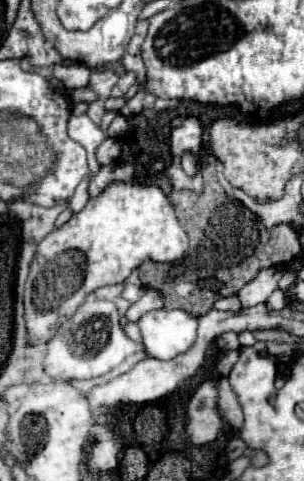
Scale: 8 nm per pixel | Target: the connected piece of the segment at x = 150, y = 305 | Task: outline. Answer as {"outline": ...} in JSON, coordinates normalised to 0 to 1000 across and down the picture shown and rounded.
{"outline":[[[480,601],[474,613],[414,647],[414,659],[421,659],[421,667],[447,672],[447,667],[461,667],[461,659],[467,659],[474,651],[507,647],[507,642],[533,642],[533,630],[539,630],[539,622],[533,622],[526,605],[513,605],[513,601]]]}

